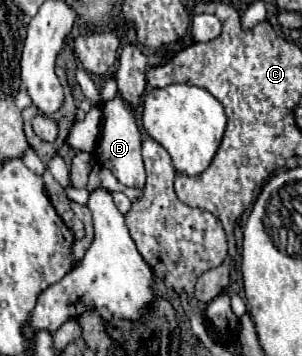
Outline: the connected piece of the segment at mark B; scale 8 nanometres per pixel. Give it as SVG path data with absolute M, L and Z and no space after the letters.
M121 95L107 101L103 107L103 127L101 127L101 137L99 137L97 145L99 145L97 151L99 151L101 165L107 167L121 185L125 185L125 187L143 187L145 185L139 129L137 129L133 111L127 107L127 103L121 99Z

